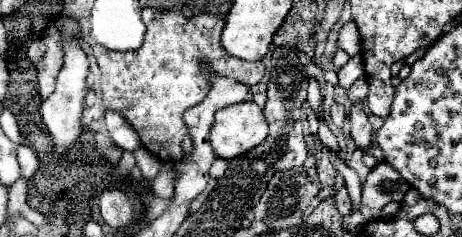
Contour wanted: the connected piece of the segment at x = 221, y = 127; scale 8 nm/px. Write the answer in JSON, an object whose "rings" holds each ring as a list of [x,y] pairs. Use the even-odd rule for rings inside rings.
{"rings":[[[254,101],[236,103],[216,113],[210,143],[222,159],[232,159],[260,145],[268,135],[262,109]]]}

